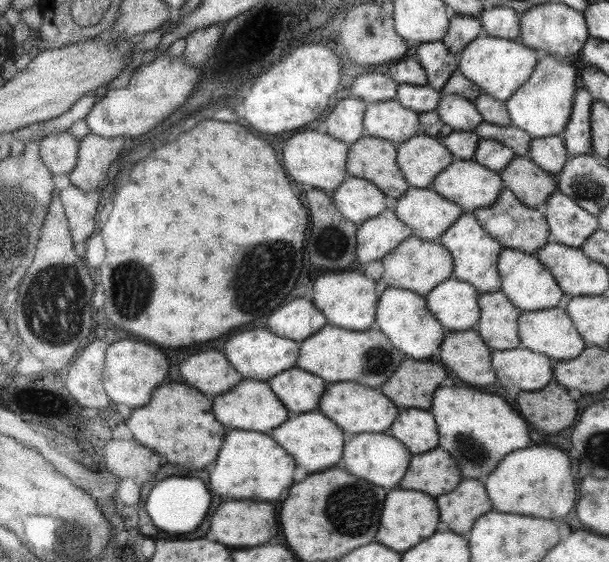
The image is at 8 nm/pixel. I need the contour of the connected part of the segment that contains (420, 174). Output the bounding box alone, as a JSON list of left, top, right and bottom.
[396,133,454,188]

